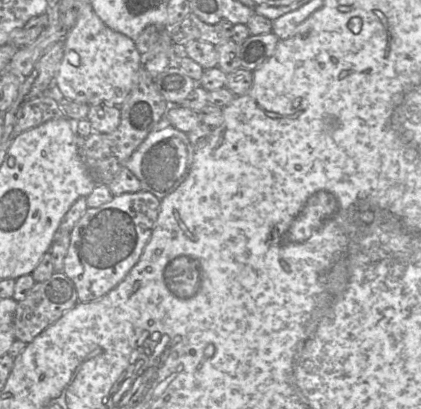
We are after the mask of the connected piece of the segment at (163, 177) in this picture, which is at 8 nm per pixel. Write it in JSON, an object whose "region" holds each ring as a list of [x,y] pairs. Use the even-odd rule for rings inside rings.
{"region":[[[164,115],[126,163],[140,181],[142,190],[155,195],[160,201],[170,195],[186,178],[194,159],[194,148],[186,133],[174,128]]]}

